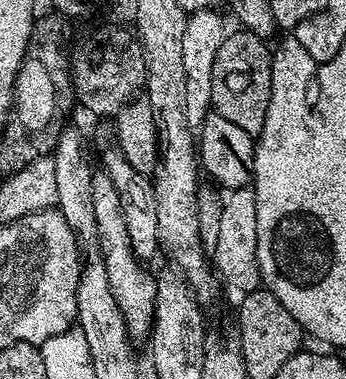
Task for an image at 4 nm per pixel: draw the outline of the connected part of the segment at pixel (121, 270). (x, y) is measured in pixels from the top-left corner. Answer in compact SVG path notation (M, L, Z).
M94 170L91 174L93 213L96 216L96 231L99 234L99 248L102 251L104 267L108 272L108 283L113 298L120 308L127 334L131 341L145 341L154 326L156 310L156 276L149 272L147 265L139 260L132 250L128 238L128 225L124 222L124 210L120 210L120 194L108 178L105 170Z

